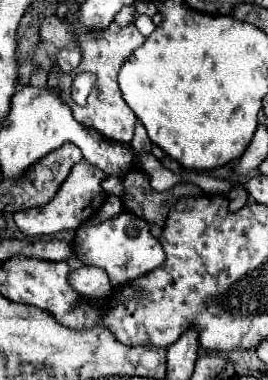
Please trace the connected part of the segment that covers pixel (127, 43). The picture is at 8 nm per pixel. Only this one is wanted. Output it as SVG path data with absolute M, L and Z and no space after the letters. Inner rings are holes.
M112 23L108 29L102 29L102 31L82 31L78 39L82 45L82 65L76 69L76 73L70 73L70 75L68 73L50 73L48 75L48 89L58 91L58 97L72 109L72 115L74 115L74 119L78 119L78 123L82 123L86 127L94 127L104 137L110 137L114 141L130 143L132 135L134 135L134 125L138 119L136 119L134 111L122 99L122 93L118 87L118 71L120 71L122 63L130 57L130 53L146 41L146 37L136 29L134 23L126 25L126 27ZM82 71L96 75L96 83L94 83L94 87L88 95L88 103L84 107L76 105L70 97L72 81Z

